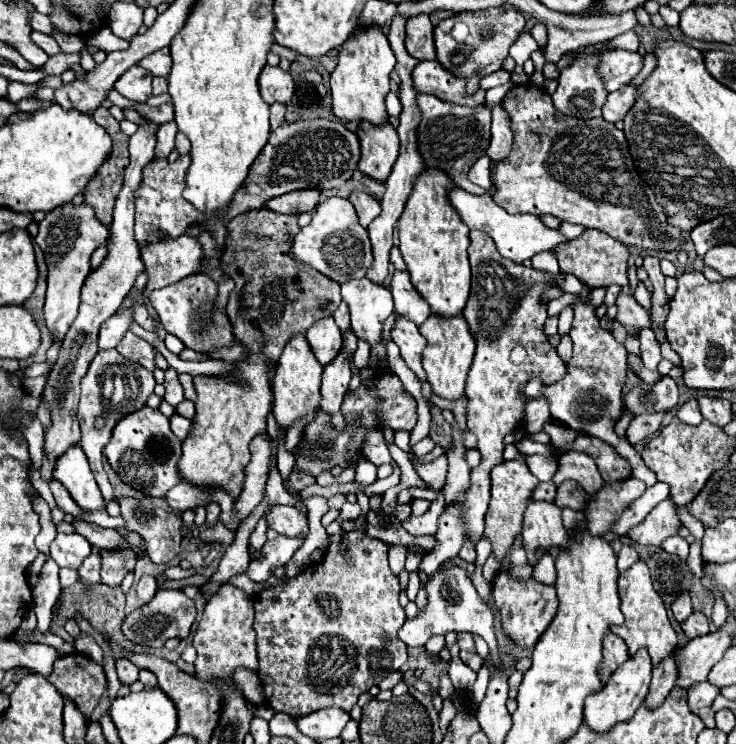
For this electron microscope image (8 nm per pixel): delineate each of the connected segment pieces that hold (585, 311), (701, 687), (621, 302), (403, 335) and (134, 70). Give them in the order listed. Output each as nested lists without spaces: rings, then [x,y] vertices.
[[[582,302],[574,304],[574,322],[570,334],[574,342],[574,354],[568,362],[568,374],[560,382],[544,388],[544,396],[550,402],[552,418],[566,424],[568,428],[610,442],[618,454],[630,460],[634,478],[642,480],[646,486],[654,486],[658,482],[656,474],[652,474],[652,470],[644,466],[640,454],[626,440],[618,438],[614,432],[614,422],[620,418],[622,412],[622,386],[626,382],[626,368],[628,368],[626,364],[628,352],[624,344],[616,342],[614,336],[600,326],[594,308],[584,306]]]
[[[708,680],[696,682],[696,686],[692,686],[688,692],[688,704],[692,712],[702,718],[706,728],[714,728],[714,712],[710,710],[710,704],[718,694],[720,690],[716,690],[716,686],[712,686]]]
[[[620,294],[616,298],[618,314],[616,320],[624,326],[634,326],[634,328],[646,328],[648,326],[648,312],[634,300],[630,294]]]
[[[398,316],[392,328],[392,340],[400,346],[400,356],[406,362],[406,366],[412,368],[418,378],[426,380],[426,374],[422,370],[422,350],[426,346],[426,338],[420,334],[418,326]]]
[[[130,66],[116,82],[116,90],[128,98],[128,100],[134,100],[134,102],[146,102],[150,92],[152,92],[152,74],[148,70],[144,70],[142,66]]]

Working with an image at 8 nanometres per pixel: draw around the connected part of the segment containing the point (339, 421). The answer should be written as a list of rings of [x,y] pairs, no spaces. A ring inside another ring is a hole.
[[[352,330],[344,332],[344,344],[340,354],[328,364],[324,366],[324,374],[322,374],[322,404],[320,408],[332,414],[332,424],[334,428],[340,432],[344,430],[344,418],[340,414],[340,404],[344,398],[344,392],[348,390],[350,384],[350,358],[356,352],[358,346],[358,338],[356,334],[352,334]]]

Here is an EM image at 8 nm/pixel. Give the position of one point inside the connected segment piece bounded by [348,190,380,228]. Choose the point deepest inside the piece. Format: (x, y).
(367, 208)

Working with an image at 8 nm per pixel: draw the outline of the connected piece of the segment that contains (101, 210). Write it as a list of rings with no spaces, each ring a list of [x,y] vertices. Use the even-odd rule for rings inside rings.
[[[98,108],[92,114],[92,118],[108,130],[108,134],[114,140],[114,150],[112,150],[112,156],[108,158],[108,162],[98,170],[94,180],[86,186],[84,202],[88,202],[88,206],[94,208],[96,218],[104,226],[110,226],[112,210],[114,210],[118,192],[124,184],[124,170],[128,168],[128,162],[130,162],[128,160],[128,140],[130,138],[120,130],[118,120],[114,120],[106,108]]]

